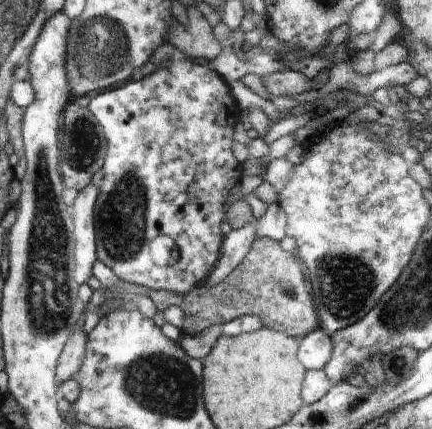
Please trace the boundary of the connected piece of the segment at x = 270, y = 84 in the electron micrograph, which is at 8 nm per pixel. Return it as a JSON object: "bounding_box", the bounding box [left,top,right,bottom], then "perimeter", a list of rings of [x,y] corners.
{"bounding_box":[261,70,329,97],"perimeter":[[[285,70],[285,72],[275,72],[275,74],[263,75],[261,82],[265,90],[273,96],[292,97],[301,92],[307,92],[311,89],[320,90],[329,79],[329,70],[321,70],[315,78],[309,80],[301,72]]]}

